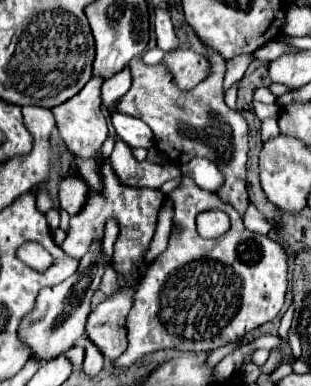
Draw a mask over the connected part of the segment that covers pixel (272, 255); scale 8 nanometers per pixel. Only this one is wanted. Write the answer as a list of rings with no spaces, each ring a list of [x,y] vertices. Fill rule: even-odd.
[[[182,178],[182,182],[168,194],[174,208],[172,232],[168,238],[168,248],[146,268],[142,278],[136,284],[134,306],[128,314],[128,350],[116,360],[116,368],[124,370],[134,364],[146,352],[156,352],[164,348],[176,348],[182,352],[212,352],[228,342],[234,342],[238,336],[246,336],[258,326],[276,318],[282,310],[286,286],[288,286],[288,254],[286,248],[272,240],[270,236],[250,232],[242,216],[230,206],[224,204],[216,194],[202,190],[192,178]],[[220,208],[230,216],[230,230],[214,240],[206,240],[196,232],[196,216],[204,210]]]

